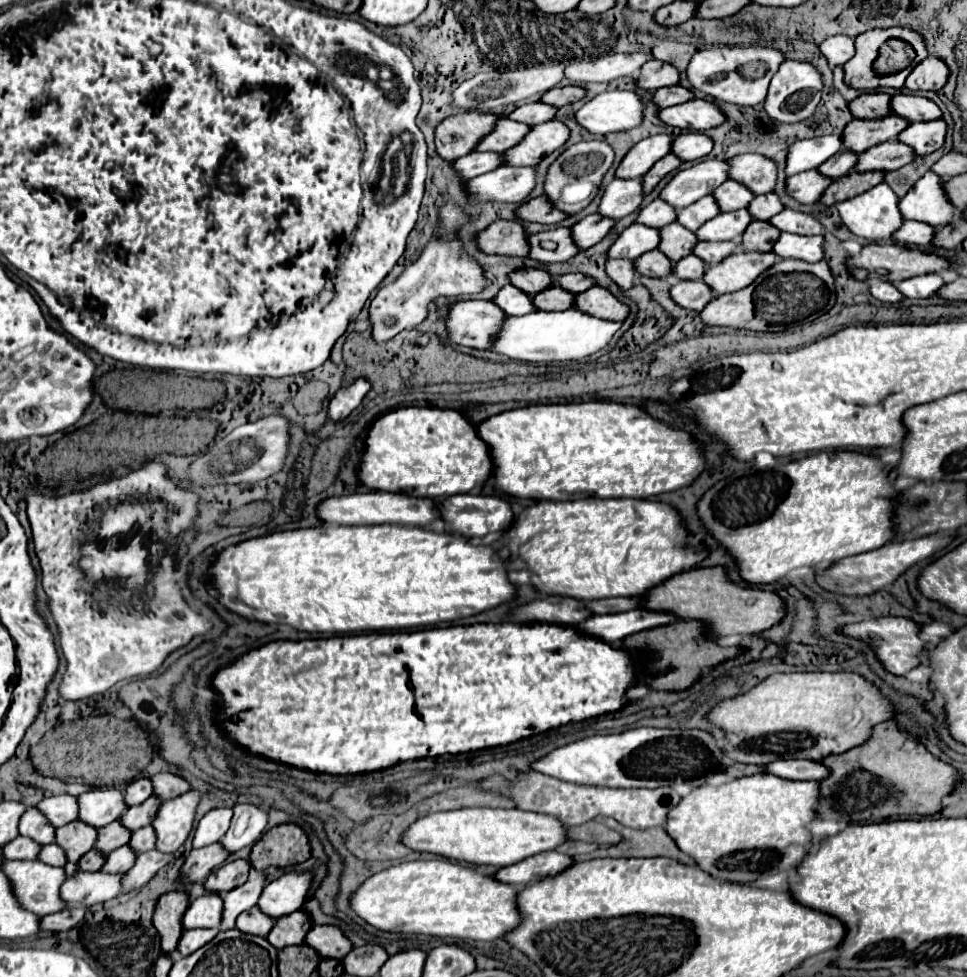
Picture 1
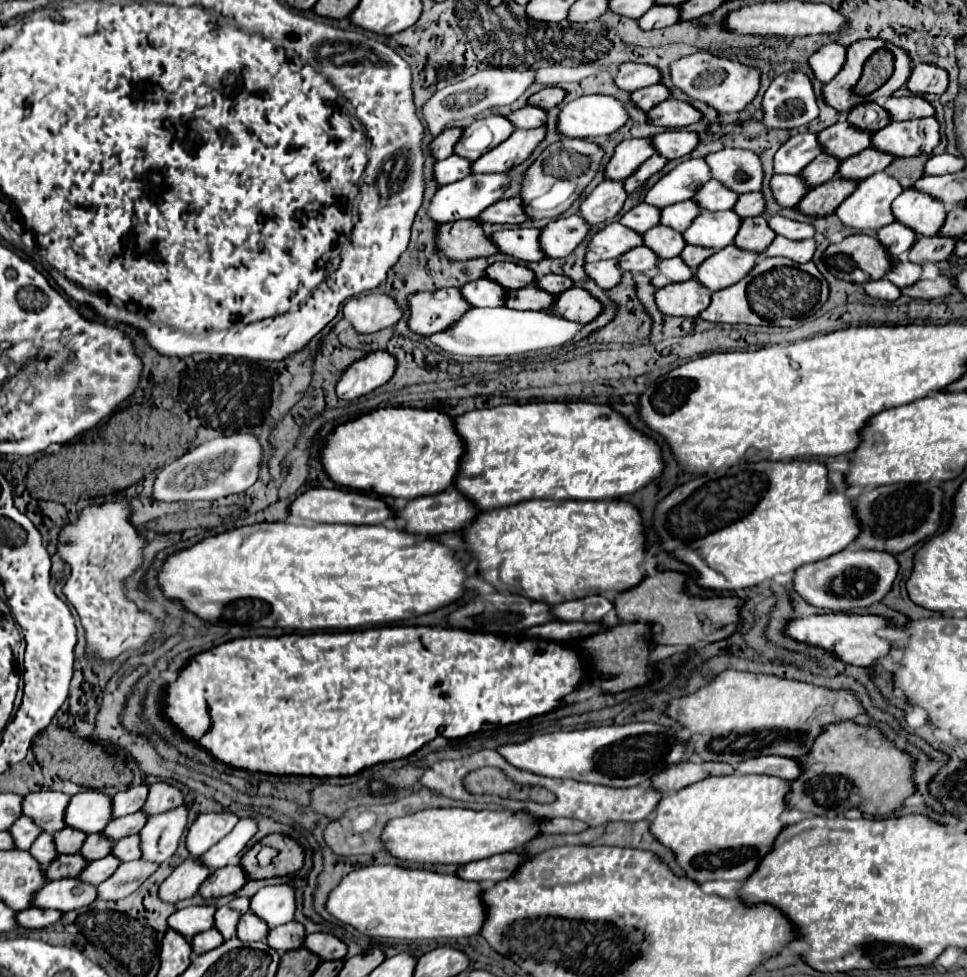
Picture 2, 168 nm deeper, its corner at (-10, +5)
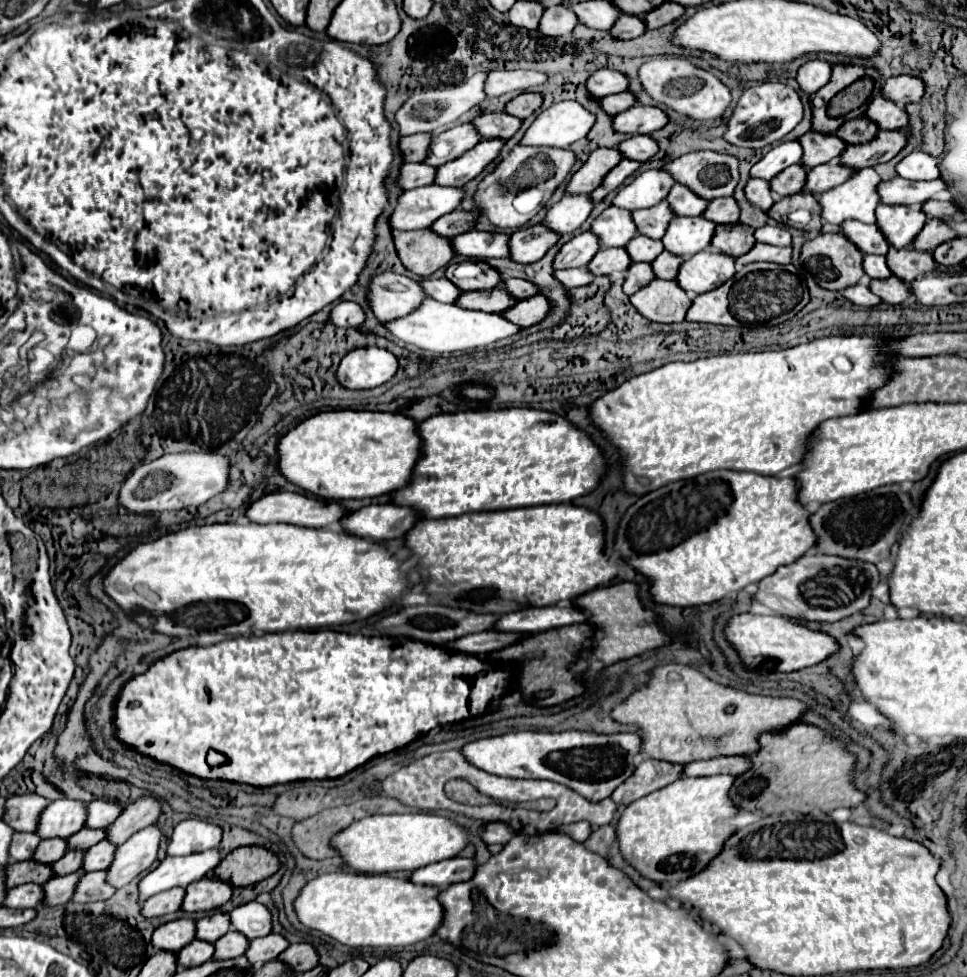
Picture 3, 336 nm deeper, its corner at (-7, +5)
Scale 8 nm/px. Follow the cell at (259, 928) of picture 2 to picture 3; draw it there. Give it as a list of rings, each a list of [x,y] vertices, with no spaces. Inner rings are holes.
[[[230,930],[226,936],[222,936],[214,946],[214,958],[238,958],[248,950],[250,940],[244,938],[244,934],[240,934],[238,930]]]

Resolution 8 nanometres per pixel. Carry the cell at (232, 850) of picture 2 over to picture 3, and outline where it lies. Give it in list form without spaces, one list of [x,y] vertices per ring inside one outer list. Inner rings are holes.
[[[220,848],[204,850],[200,854],[188,854],[180,858],[168,856],[156,870],[152,870],[148,876],[140,880],[140,900],[144,902],[152,894],[164,892],[174,886],[186,888],[188,884],[204,878],[206,874],[212,874],[212,870],[222,862]]]

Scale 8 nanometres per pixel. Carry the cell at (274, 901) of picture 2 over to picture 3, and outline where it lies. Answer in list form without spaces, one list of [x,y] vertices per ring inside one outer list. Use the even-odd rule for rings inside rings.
[[[248,902],[230,912],[232,928],[246,934],[248,940],[266,936],[272,932],[272,912],[266,904],[260,902]]]

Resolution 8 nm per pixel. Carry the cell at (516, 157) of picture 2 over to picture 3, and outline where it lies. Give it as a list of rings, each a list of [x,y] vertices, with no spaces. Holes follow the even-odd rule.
[[[490,138],[480,142],[476,148],[472,148],[468,154],[462,154],[460,158],[446,162],[438,168],[436,184],[442,186],[464,186],[472,178],[476,178],[490,162],[496,160],[496,156],[502,152],[506,140],[504,138]]]

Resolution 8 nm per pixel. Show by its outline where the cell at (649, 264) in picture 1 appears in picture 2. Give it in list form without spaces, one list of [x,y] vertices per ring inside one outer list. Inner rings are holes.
[[[635,246],[631,250],[627,250],[627,254],[621,254],[617,260],[617,266],[621,270],[627,270],[631,274],[635,272],[647,272],[647,270],[655,270],[655,254],[651,254],[651,250],[647,250],[647,246]]]

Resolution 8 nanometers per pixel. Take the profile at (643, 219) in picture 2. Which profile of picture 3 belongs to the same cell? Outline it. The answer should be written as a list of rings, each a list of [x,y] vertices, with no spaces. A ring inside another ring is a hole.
[[[610,206],[604,210],[590,228],[598,234],[604,246],[626,246],[636,236],[636,224],[632,222],[630,210],[620,210],[618,206]]]

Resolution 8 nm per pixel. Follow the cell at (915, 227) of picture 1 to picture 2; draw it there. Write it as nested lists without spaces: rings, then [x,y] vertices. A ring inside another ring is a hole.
[[[899,222],[879,228],[875,238],[881,242],[881,246],[887,250],[887,254],[891,258],[903,258],[903,260],[907,258],[909,248],[917,240],[915,234],[911,234],[911,230],[907,230],[907,226],[899,224]]]

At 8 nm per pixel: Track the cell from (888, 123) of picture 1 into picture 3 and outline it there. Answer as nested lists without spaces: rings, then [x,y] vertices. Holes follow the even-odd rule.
[[[814,130],[806,132],[798,142],[804,148],[802,164],[810,170],[814,166],[820,166],[832,158],[838,158],[846,150],[846,142],[840,142],[836,134],[816,134]]]

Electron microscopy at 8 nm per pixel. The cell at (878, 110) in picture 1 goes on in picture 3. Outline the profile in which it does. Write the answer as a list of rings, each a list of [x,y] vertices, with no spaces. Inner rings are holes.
[[[858,116],[854,120],[844,122],[844,126],[840,126],[836,134],[848,144],[862,144],[872,140],[878,134],[878,126],[874,122],[868,122],[868,118]]]

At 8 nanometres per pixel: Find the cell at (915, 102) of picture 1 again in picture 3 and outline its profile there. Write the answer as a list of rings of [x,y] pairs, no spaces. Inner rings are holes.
[[[874,96],[866,110],[868,118],[878,124],[880,130],[898,130],[908,126],[908,112],[900,106],[896,106],[892,100],[884,96]]]

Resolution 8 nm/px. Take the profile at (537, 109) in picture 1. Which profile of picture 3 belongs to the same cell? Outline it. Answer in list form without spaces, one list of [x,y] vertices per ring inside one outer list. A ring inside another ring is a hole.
[[[508,112],[482,114],[472,122],[484,138],[512,138],[522,126],[522,120]]]

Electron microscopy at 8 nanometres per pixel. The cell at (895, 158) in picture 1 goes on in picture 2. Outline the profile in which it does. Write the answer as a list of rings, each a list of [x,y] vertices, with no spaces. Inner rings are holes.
[[[867,148],[863,152],[859,152],[859,154],[843,160],[839,164],[837,174],[841,178],[845,178],[845,180],[855,180],[857,182],[857,180],[863,180],[863,178],[867,178],[867,176],[871,176],[875,172],[885,170],[891,160],[893,158],[889,154],[879,154],[877,150]]]

